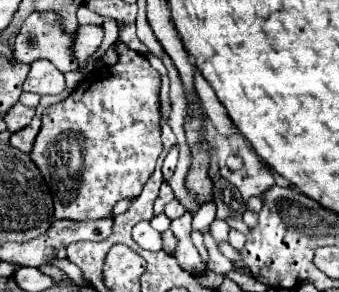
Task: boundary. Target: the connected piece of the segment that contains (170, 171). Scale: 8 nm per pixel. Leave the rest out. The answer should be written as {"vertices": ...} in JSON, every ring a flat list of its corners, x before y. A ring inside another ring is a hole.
{"vertices":[[172,149,166,159,164,159,164,165,162,165,162,171,164,171,164,180,168,181,174,174,174,167,176,167,176,161,178,161,178,151]]}

